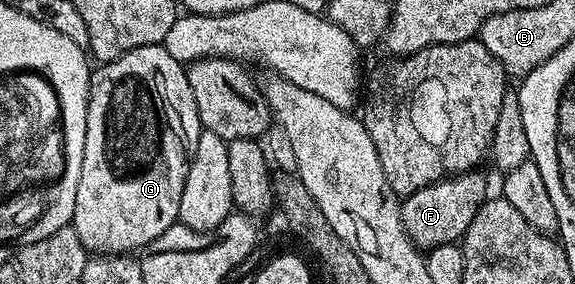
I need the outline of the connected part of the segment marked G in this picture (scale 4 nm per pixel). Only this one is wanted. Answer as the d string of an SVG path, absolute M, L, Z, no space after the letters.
M162 44L152 46L140 46L136 50L128 50L115 60L107 60L99 63L93 69L90 77L90 101L86 111L86 133L84 134L84 162L80 162L80 178L76 182L76 206L74 207L74 219L72 227L76 234L80 234L80 242L90 254L130 254L137 250L145 249L164 230L171 228L173 224L179 223L178 211L180 210L180 194L184 194L184 182L188 178L190 169L190 157L204 131L200 122L200 114L196 110L196 98L192 98L192 86L188 86L186 68Z

